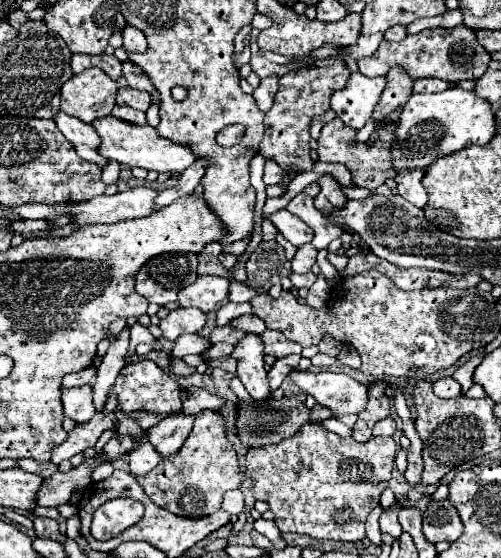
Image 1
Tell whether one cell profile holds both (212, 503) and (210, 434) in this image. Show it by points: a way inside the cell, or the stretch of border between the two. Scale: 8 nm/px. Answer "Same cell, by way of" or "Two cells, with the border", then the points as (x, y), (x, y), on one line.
Same cell, by way of (214, 469)

